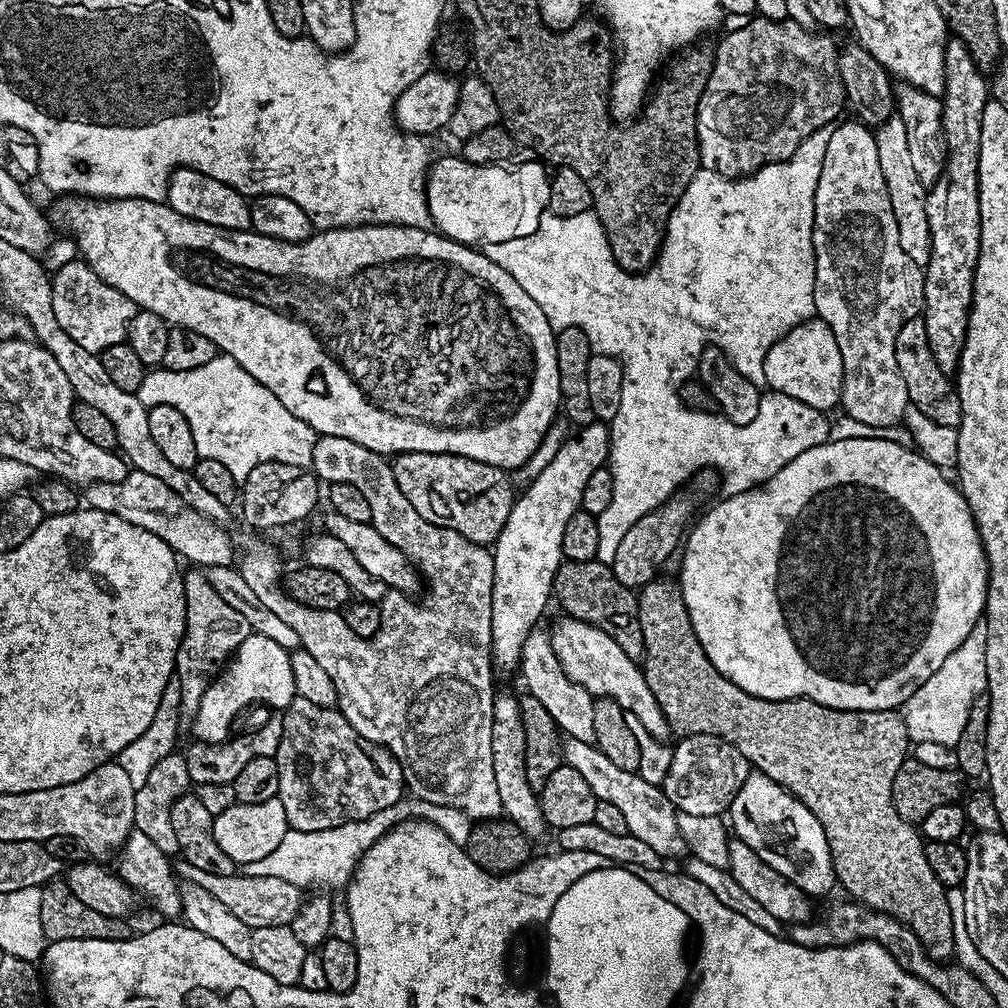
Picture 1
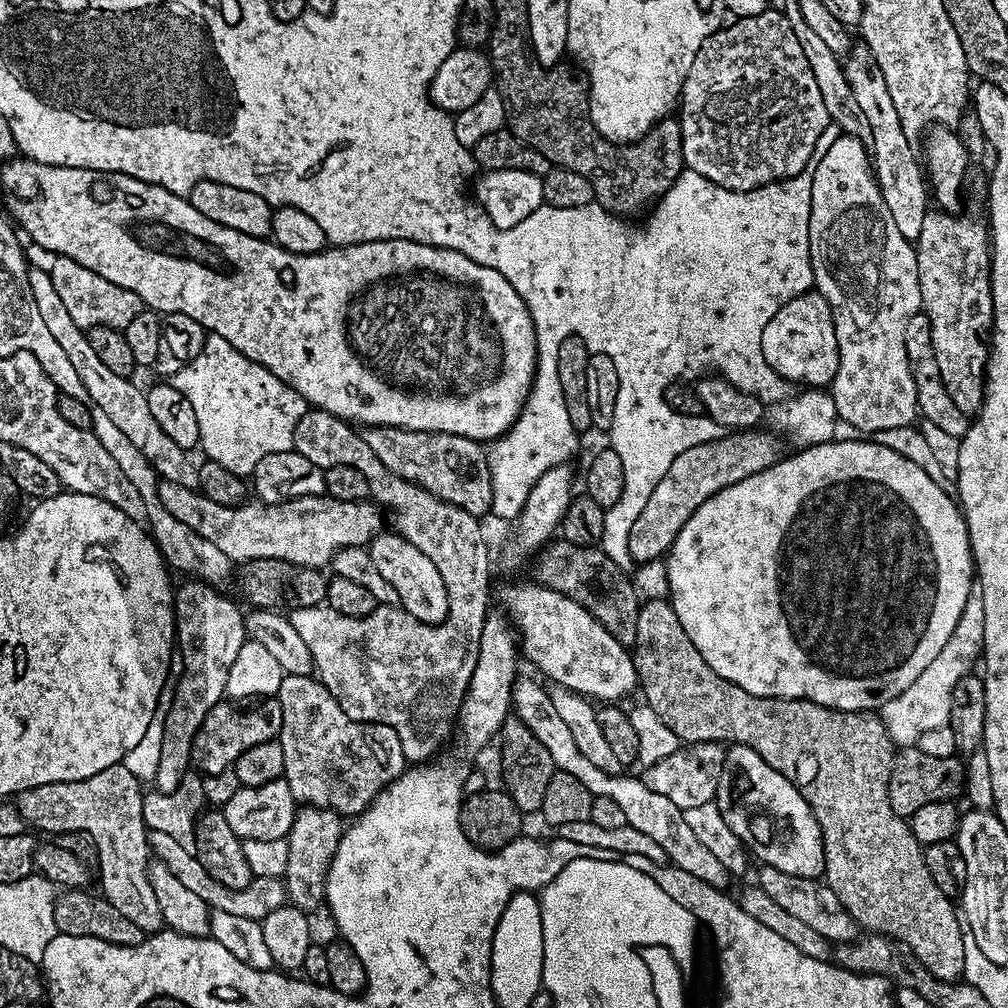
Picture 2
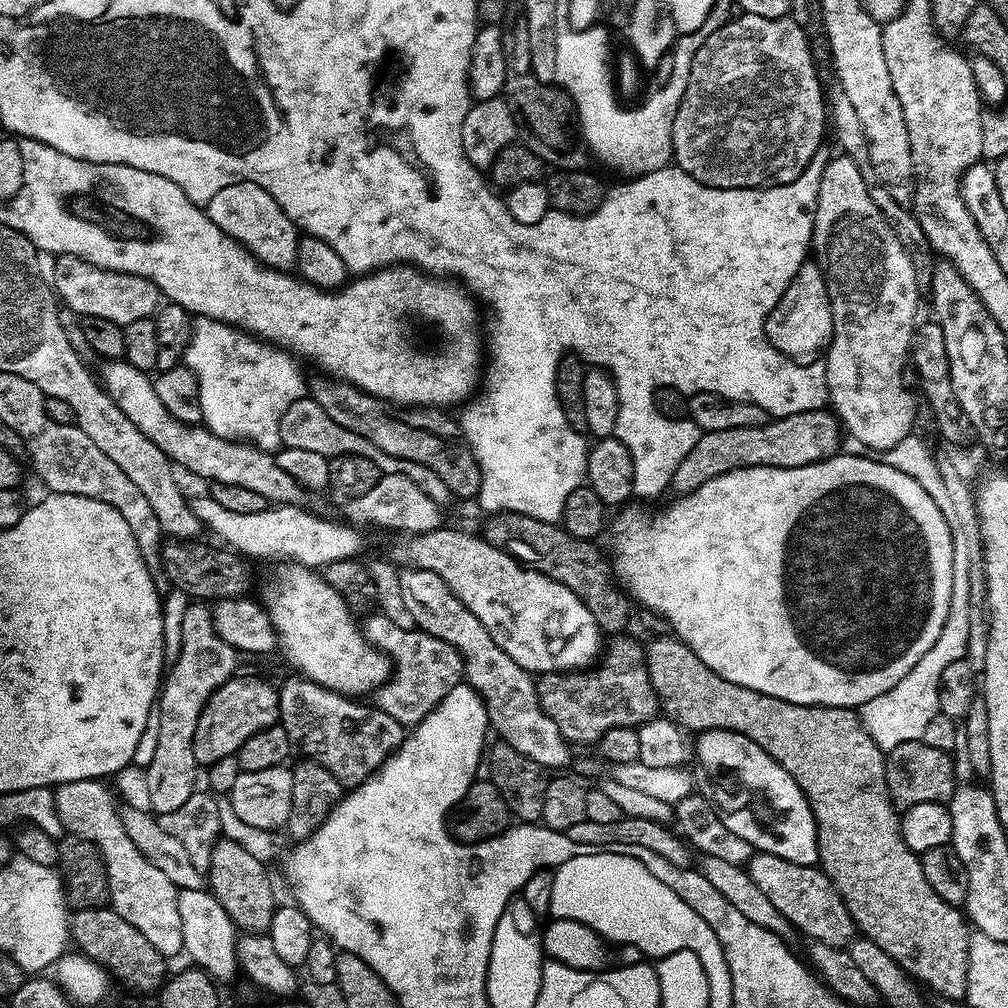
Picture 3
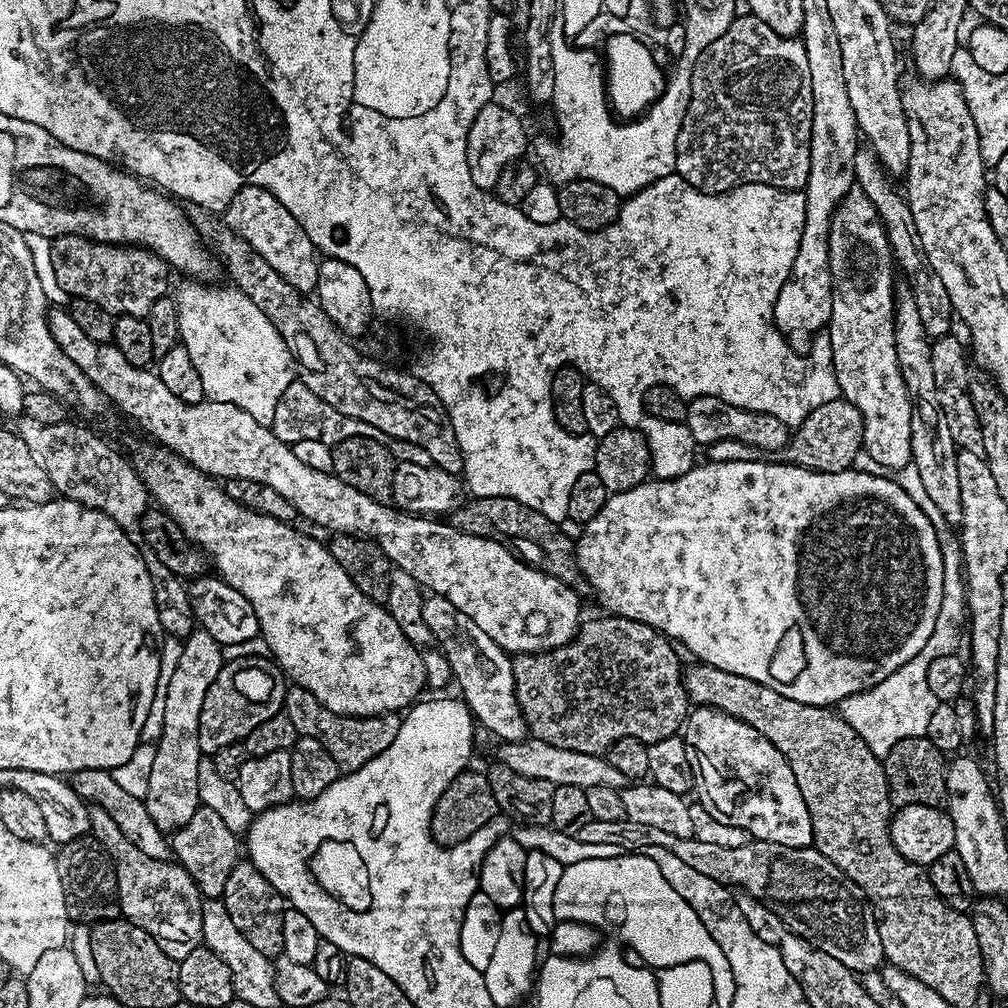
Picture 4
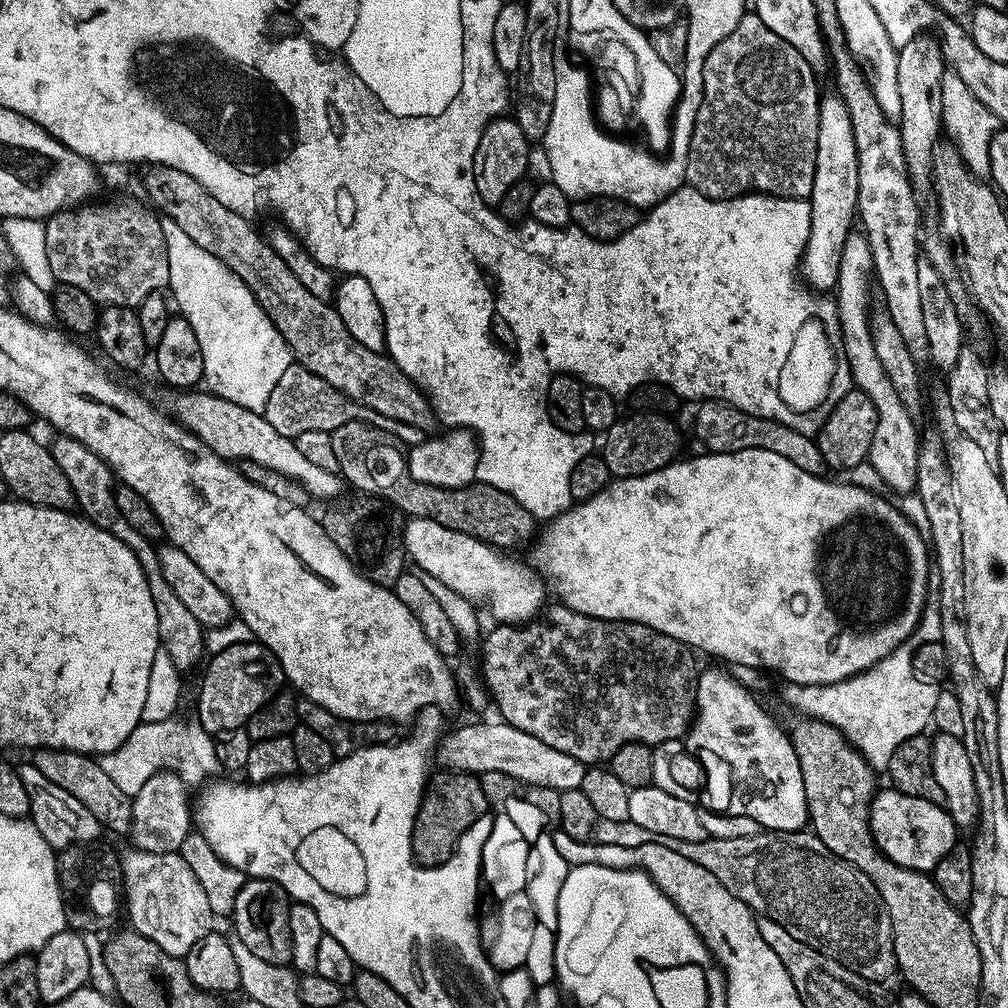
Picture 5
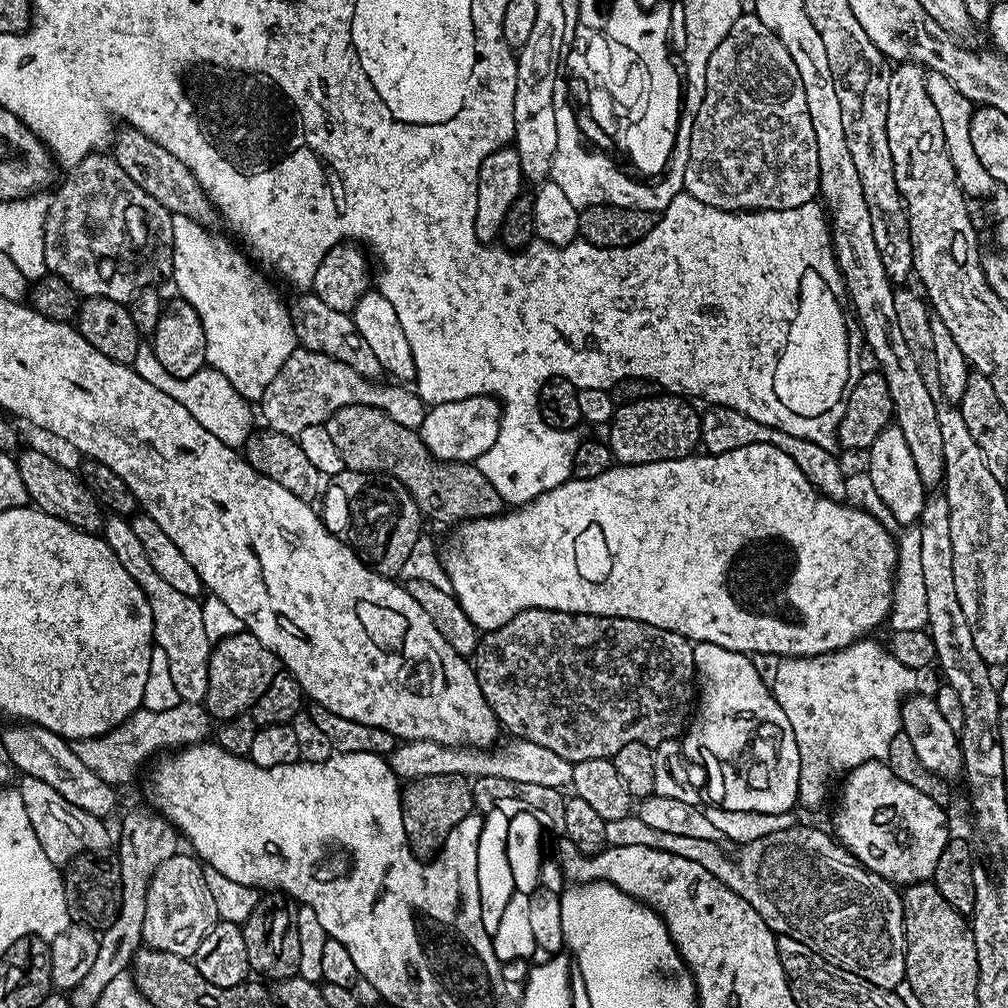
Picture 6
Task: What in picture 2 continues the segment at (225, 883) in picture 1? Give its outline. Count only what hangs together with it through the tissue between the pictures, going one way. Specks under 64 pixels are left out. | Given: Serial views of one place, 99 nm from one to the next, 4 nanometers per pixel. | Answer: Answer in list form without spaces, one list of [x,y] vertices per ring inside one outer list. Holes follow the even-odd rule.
[[[149,831],[148,846],[151,855],[159,863],[164,864],[166,870],[170,870],[170,874],[174,874],[174,878],[178,878],[178,882],[182,882],[182,886],[186,886],[193,894],[198,894],[198,898],[202,898],[202,902],[206,902],[209,909],[226,911],[227,914],[262,921],[266,918],[266,914],[274,914],[274,910],[283,908],[289,903],[285,881],[280,876],[256,876],[250,882],[250,886],[227,888],[222,886],[222,882],[210,878],[210,874],[206,874],[199,858],[186,846],[178,846],[178,842],[174,842],[174,838],[170,838],[170,834]]]

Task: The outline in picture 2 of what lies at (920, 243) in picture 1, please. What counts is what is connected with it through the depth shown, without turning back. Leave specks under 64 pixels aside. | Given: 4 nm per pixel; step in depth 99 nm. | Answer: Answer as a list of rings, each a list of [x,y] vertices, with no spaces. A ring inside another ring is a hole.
[[[863,46],[853,47],[850,55],[843,61],[843,67],[850,90],[854,92],[854,99],[870,122],[873,134],[870,159],[880,193],[886,202],[886,210],[890,210],[902,238],[914,242],[918,234],[922,234],[922,222],[930,210],[930,188],[926,183],[921,161],[919,164],[912,153],[913,145],[902,130],[902,122],[898,122],[898,110],[894,110],[894,98],[890,98],[890,90],[886,90],[886,82],[876,69],[871,52]]]

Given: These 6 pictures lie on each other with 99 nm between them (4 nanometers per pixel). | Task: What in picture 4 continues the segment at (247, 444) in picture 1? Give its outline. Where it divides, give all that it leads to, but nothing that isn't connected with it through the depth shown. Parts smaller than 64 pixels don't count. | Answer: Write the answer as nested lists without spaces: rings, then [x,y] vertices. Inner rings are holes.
[[[188,282],[181,292],[175,293],[178,306],[179,343],[190,354],[190,362],[194,362],[194,370],[202,378],[202,390],[209,400],[226,402],[246,410],[250,418],[269,426],[274,422],[274,410],[278,410],[278,398],[286,394],[286,386],[294,383],[298,369],[292,359],[286,342],[282,342],[282,334],[274,330],[274,322],[250,302],[246,293],[235,286],[215,288],[212,282]]]

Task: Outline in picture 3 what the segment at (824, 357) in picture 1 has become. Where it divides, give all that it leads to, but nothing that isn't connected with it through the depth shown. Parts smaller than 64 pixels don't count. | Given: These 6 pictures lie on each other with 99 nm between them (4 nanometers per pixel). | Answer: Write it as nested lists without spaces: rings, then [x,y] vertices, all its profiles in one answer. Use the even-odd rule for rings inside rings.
[[[819,274],[794,277],[780,299],[773,303],[764,332],[768,341],[789,358],[808,358],[811,352],[823,353],[832,343],[832,303],[824,277]]]

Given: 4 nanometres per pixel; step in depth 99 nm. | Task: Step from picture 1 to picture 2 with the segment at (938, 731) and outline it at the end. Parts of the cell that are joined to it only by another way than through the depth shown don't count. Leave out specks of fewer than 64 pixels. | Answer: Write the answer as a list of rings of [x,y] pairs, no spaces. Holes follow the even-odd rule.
[[[978,594],[969,596],[966,607],[962,609],[962,618],[958,618],[958,626],[954,626],[954,634],[946,638],[946,646],[918,674],[914,686],[909,686],[898,698],[890,698],[878,710],[880,721],[886,726],[888,736],[892,739],[893,745],[896,746],[915,746],[918,738],[926,734],[929,730],[938,730],[938,726],[948,723],[950,710],[952,709],[952,695],[954,686],[963,676],[969,675],[972,668],[977,667],[978,661],[982,656],[984,647],[984,627],[986,626],[986,612],[982,606],[982,598]]]

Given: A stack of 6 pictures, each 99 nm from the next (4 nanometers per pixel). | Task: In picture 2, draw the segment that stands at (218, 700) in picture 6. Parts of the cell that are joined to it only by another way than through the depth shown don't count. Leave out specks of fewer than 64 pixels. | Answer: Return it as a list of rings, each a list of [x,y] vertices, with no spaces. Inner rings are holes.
[[[268,698],[257,704],[260,704],[257,708],[248,708],[245,712],[231,708],[236,706],[228,702],[212,707],[202,726],[198,726],[198,734],[194,738],[192,764],[197,773],[209,776],[227,772],[235,765],[238,754],[250,750],[250,746],[258,746],[258,742],[270,742],[279,737],[282,730],[282,706],[279,699]]]

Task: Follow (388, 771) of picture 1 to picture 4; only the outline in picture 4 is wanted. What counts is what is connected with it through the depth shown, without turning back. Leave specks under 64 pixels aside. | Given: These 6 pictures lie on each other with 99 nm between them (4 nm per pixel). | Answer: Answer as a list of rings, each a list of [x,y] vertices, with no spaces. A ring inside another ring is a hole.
[[[289,687],[284,694],[284,713],[294,722],[294,730],[300,736],[316,738],[333,756],[341,770],[360,768],[370,758],[382,754],[394,738],[398,738],[401,717],[395,712],[383,712],[381,716],[343,716],[318,702],[314,694],[305,688]]]

